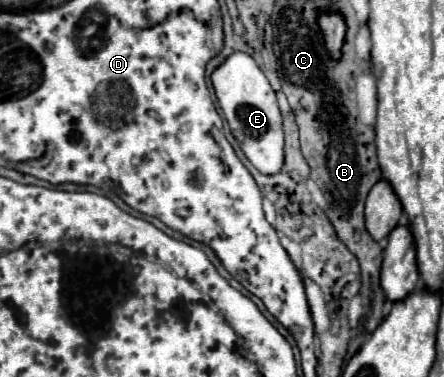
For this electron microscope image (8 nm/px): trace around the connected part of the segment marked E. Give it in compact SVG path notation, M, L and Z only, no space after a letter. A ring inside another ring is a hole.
M245 52L231 54L213 74L211 74L219 106L231 126L235 140L239 142L251 164L263 174L277 174L283 168L283 118L277 106L277 98L269 80L259 70L255 60Z

